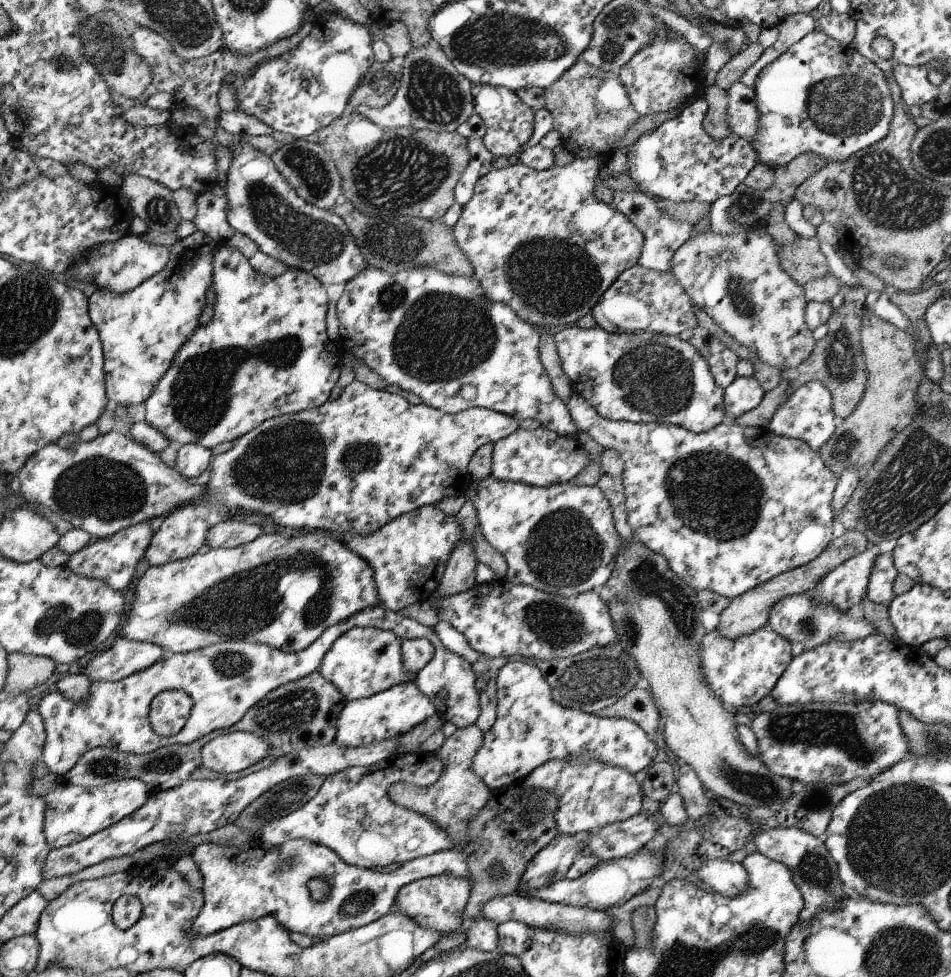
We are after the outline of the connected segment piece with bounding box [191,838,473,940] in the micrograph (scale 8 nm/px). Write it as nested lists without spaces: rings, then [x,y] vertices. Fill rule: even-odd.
[[[305,838],[290,839],[278,846],[268,845],[262,840],[256,840],[254,843],[246,842],[239,847],[220,846],[208,842],[192,850],[191,855],[204,877],[202,888],[204,904],[191,931],[193,935],[200,936],[272,915],[288,932],[301,932],[312,938],[324,940],[364,925],[370,925],[371,922],[382,918],[394,909],[398,891],[411,882],[442,875],[470,877],[473,874],[467,863],[467,854],[454,849],[436,851],[434,854],[415,858],[392,872],[379,872],[350,865],[344,862],[344,859],[340,858],[335,851]],[[317,877],[331,882],[331,889],[325,899],[312,898],[309,883]]]

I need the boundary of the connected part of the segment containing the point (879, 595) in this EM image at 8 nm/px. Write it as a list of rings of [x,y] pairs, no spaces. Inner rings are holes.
[[[893,551],[880,553],[872,567],[865,597],[879,605],[892,600],[895,597],[892,593],[892,584],[896,575]]]

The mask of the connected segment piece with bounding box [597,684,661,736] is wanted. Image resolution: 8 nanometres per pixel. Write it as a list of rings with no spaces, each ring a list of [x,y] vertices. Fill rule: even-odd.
[[[644,684],[634,686],[628,694],[609,707],[604,707],[597,715],[633,720],[648,736],[654,735],[661,719],[651,692]]]

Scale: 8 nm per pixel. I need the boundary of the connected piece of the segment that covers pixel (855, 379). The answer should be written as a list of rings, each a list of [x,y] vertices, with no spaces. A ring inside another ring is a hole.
[[[845,284],[841,287],[840,295],[844,303],[834,309],[827,320],[828,333],[815,342],[812,352],[794,368],[785,368],[781,371],[781,381],[772,392],[765,391],[762,402],[751,411],[739,416],[733,422],[745,427],[766,427],[776,414],[776,406],[784,404],[802,385],[810,381],[820,381],[830,391],[835,416],[845,419],[850,416],[860,399],[864,396],[868,378],[863,348],[861,347],[861,322],[866,312],[865,298],[868,291],[862,286],[850,290]]]

